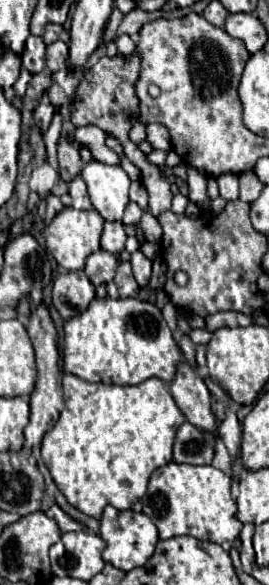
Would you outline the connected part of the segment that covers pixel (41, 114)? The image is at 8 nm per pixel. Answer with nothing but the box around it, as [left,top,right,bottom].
[33,97,55,131]

